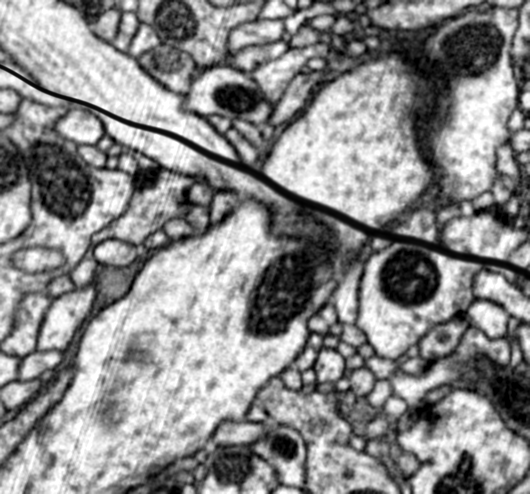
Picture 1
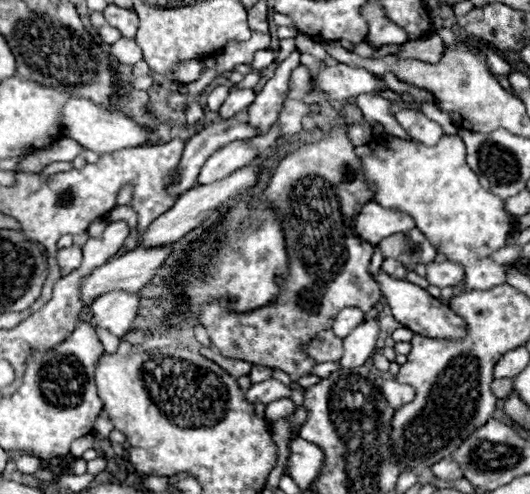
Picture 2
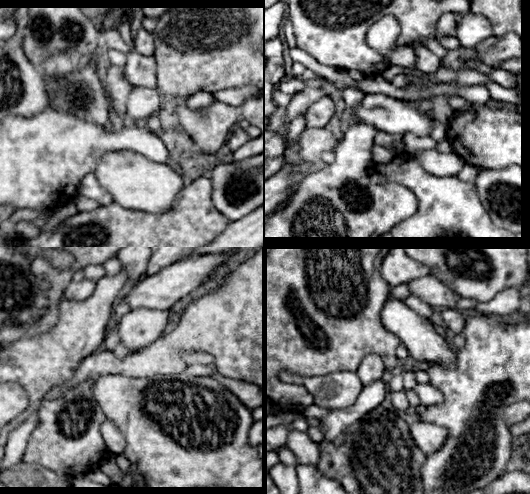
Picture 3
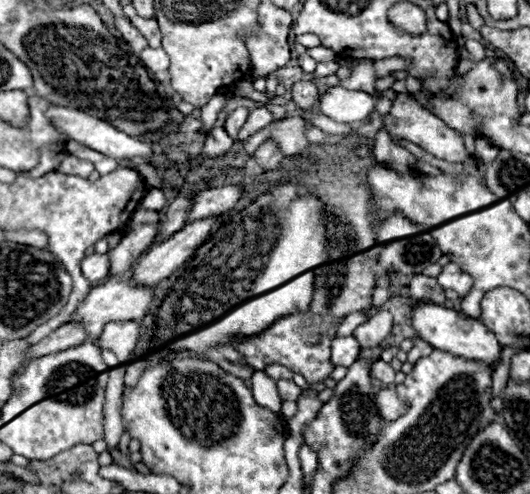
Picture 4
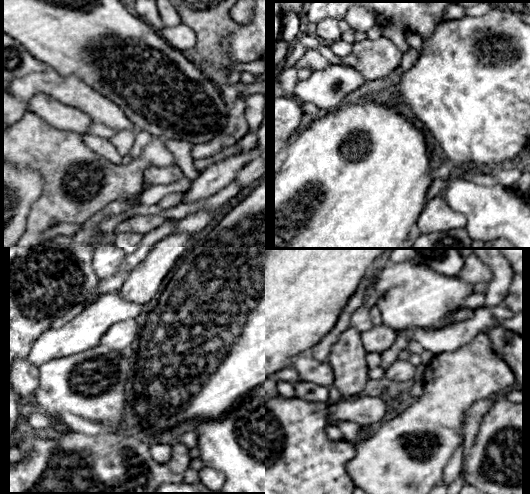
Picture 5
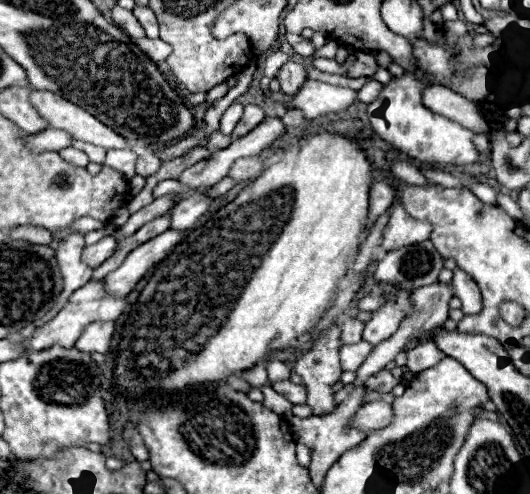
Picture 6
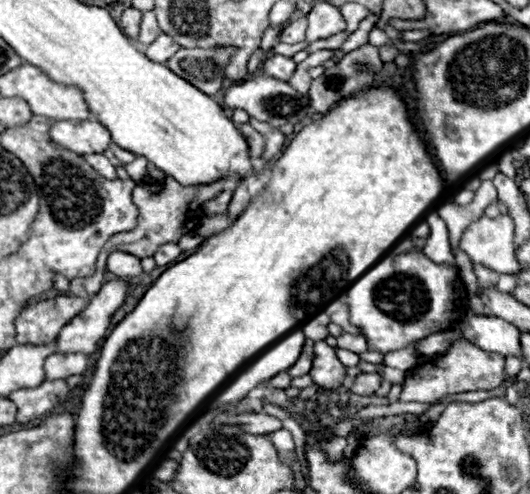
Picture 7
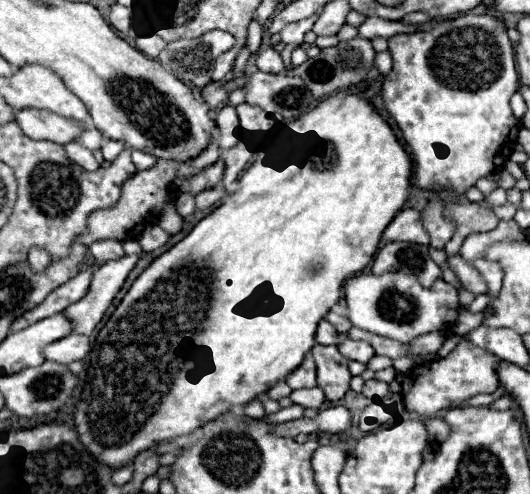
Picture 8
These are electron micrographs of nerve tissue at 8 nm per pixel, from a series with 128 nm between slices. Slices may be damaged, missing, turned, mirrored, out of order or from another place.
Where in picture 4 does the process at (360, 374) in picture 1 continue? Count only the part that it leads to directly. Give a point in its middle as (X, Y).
(382, 371)

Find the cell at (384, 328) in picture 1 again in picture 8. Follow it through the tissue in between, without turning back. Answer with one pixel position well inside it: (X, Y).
(397, 307)

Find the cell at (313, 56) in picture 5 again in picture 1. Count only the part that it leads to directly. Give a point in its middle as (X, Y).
(246, 60)

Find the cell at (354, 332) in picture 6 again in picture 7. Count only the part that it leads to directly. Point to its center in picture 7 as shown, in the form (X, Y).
(317, 328)

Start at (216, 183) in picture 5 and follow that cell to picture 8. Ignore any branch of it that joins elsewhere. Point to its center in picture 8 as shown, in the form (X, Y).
(186, 203)

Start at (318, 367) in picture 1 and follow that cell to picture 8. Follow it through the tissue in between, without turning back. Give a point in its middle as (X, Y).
(332, 373)

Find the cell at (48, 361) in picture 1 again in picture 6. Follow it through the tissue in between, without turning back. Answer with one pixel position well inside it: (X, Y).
(97, 338)

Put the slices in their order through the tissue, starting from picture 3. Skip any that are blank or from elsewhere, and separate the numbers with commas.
3, 2, 4, 6, 5, 8, 7, 1

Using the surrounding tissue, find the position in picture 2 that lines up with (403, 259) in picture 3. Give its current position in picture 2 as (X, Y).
(384, 216)

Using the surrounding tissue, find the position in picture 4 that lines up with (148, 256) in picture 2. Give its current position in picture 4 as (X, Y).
(168, 276)

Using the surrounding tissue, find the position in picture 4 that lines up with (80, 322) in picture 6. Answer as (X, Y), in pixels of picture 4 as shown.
(84, 329)

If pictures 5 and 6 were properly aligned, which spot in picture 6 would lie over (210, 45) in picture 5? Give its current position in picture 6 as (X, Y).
(186, 55)

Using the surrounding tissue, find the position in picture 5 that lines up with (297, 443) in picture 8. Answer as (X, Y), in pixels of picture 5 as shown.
(320, 432)

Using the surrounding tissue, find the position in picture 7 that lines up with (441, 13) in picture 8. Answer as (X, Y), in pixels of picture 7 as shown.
(460, 27)

